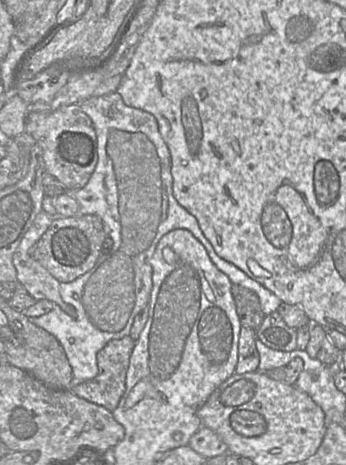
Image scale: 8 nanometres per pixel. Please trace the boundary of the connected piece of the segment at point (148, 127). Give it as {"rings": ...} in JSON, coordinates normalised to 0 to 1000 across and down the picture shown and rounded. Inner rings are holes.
{"rings":[[[338,196],[249,213],[231,222],[231,230],[269,262],[280,292],[283,348],[254,394],[240,404],[208,411],[208,422],[228,437],[225,460],[272,460],[295,471],[306,510],[324,514],[327,527],[315,553],[286,574],[269,572],[208,606],[173,609],[179,647],[217,665],[214,680],[202,680],[173,656],[156,652],[156,662],[142,673],[87,684],[104,701],[156,720],[179,742],[208,791],[205,837],[266,817],[283,804],[280,757],[318,731],[373,720],[390,680],[419,658],[431,658],[439,626],[436,555],[460,516],[494,495],[546,495],[592,531],[621,572],[650,587],[671,609],[694,611],[740,630],[766,677],[798,669],[815,647],[673,566],[639,555],[587,503],[569,471],[506,428],[497,406],[494,333],[460,284],[451,254],[422,239],[367,228]]]}

